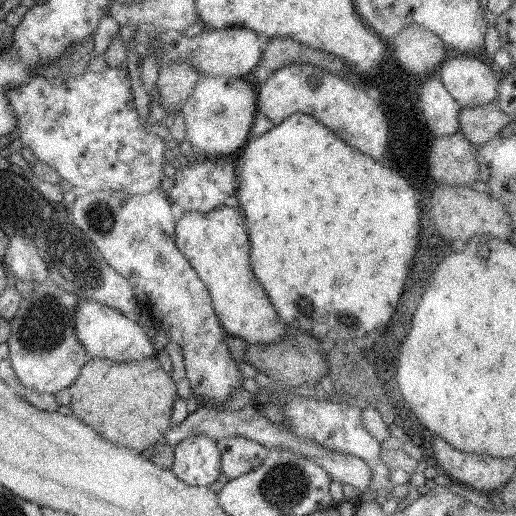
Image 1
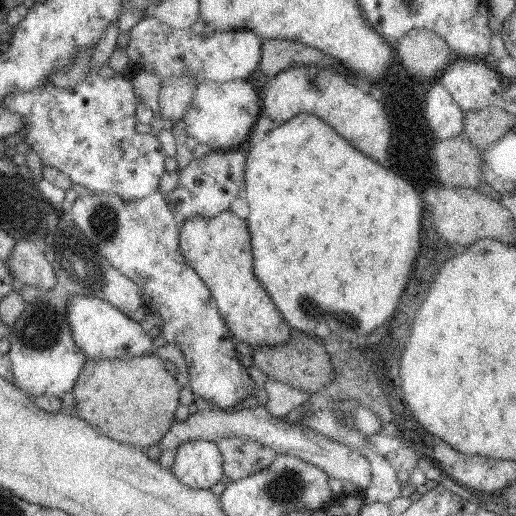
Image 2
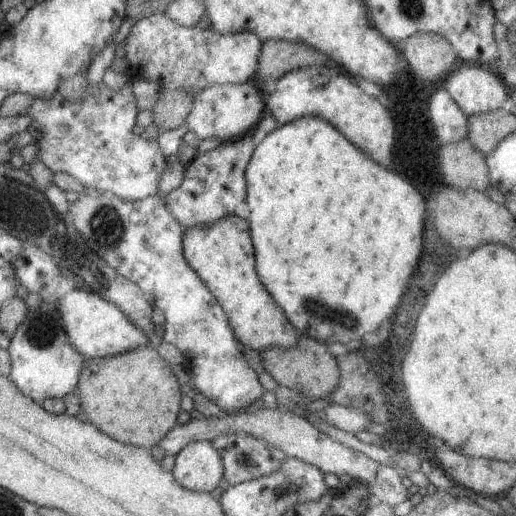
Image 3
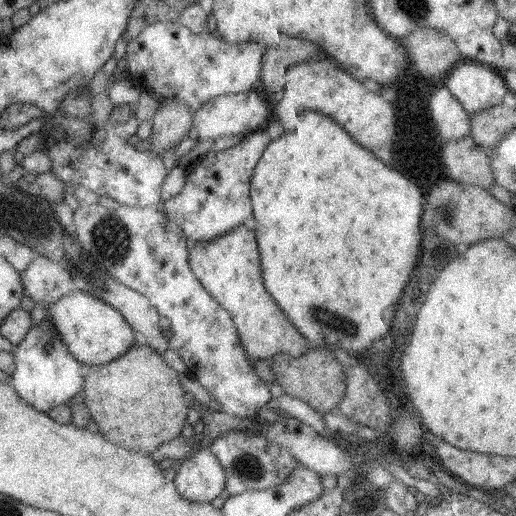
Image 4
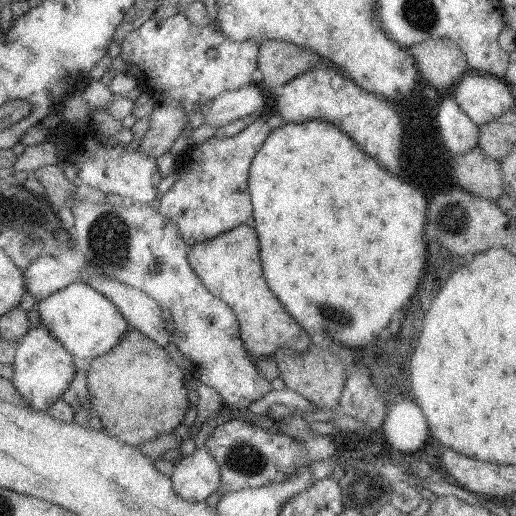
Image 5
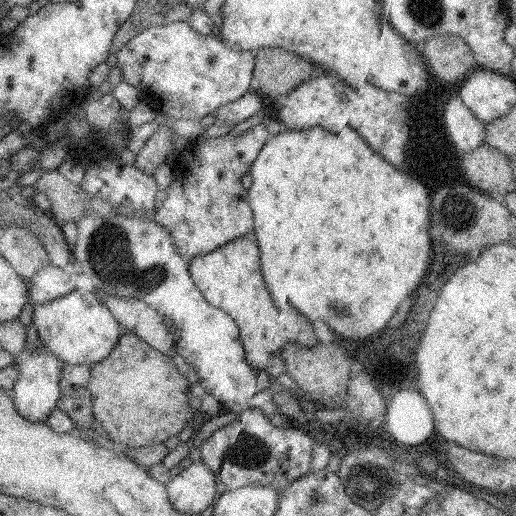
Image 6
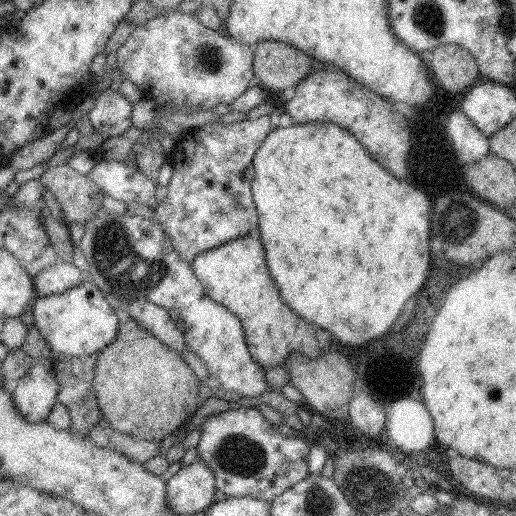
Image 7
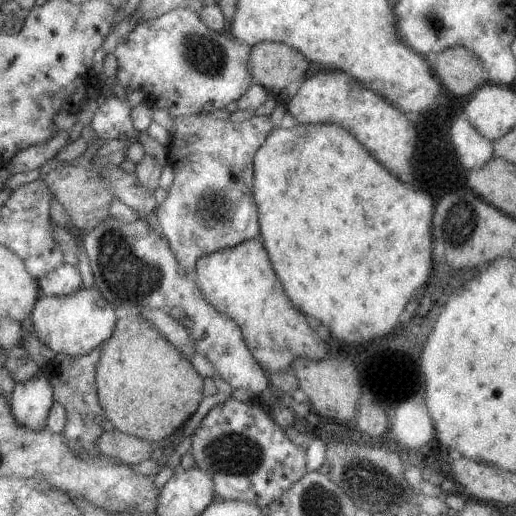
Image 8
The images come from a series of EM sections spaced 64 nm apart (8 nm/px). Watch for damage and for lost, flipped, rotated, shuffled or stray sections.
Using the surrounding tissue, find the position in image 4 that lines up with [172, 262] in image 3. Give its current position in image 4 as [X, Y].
[175, 269]

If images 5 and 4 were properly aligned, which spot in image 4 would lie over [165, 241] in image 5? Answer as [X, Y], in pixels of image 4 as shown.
[168, 248]

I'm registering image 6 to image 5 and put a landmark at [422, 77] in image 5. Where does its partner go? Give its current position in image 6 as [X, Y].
[424, 70]

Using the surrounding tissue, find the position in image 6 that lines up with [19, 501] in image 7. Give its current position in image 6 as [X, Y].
[17, 508]

